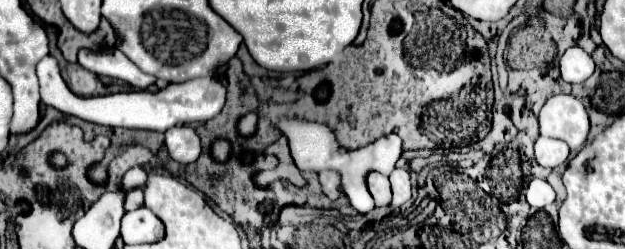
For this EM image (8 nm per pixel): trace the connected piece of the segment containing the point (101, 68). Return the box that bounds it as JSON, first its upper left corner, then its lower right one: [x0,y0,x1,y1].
[78,49,156,89]

